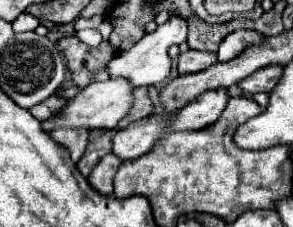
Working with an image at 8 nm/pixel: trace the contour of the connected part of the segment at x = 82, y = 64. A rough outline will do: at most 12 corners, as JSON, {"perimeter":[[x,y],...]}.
{"perimeter":[[78,37],[60,39],[74,85],[104,81],[108,43],[88,47]]}

